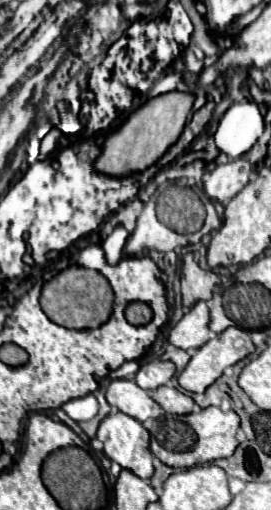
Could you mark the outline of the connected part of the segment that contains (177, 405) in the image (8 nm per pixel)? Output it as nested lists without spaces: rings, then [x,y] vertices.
[[[159,387],[159,389],[149,391],[149,395],[169,415],[187,415],[195,407],[195,401],[189,395],[185,395],[179,389],[175,389],[175,387]]]

